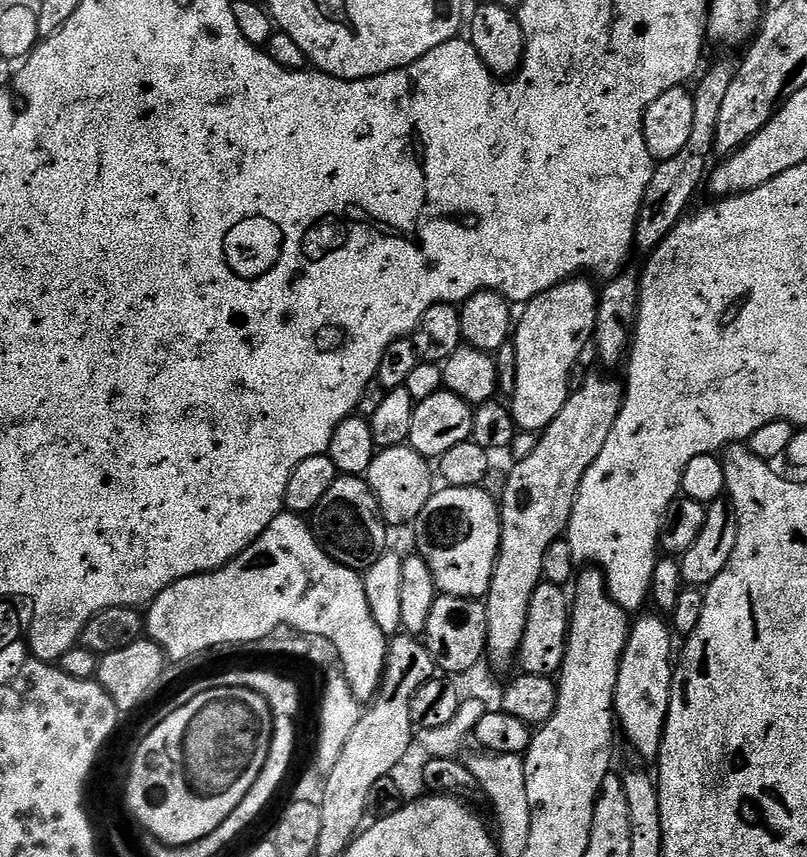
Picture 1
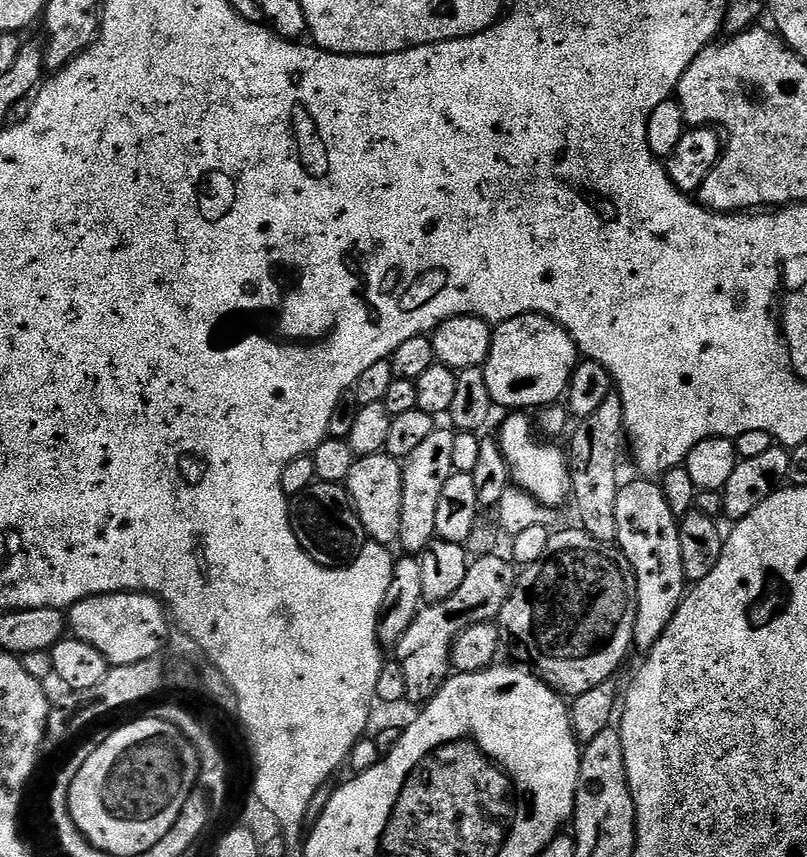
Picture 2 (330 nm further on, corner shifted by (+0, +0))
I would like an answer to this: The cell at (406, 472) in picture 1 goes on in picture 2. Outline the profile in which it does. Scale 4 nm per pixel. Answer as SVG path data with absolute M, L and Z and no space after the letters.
M384 452L361 456L350 470L346 487L354 510L364 527L365 537L371 543L392 546L400 539L402 530L402 474L401 461Z

